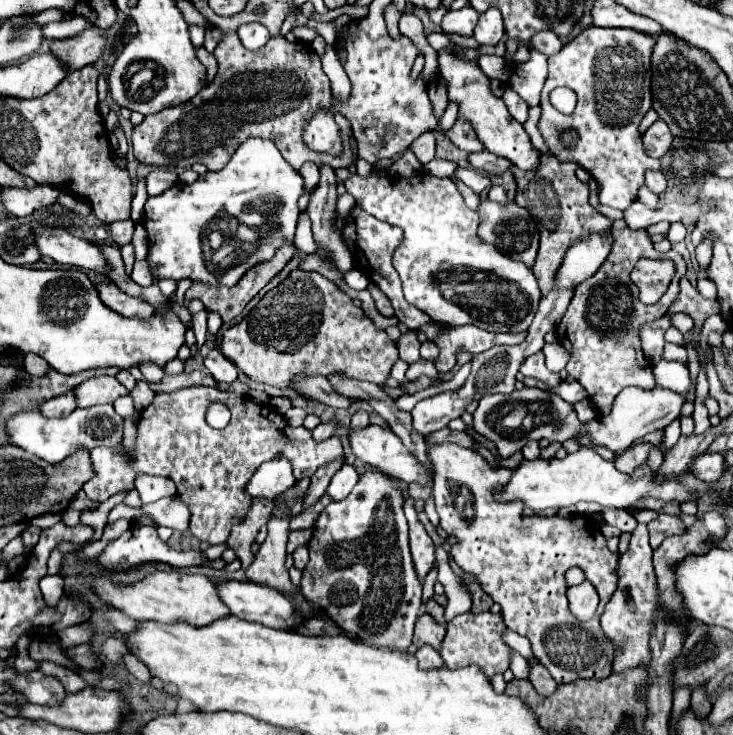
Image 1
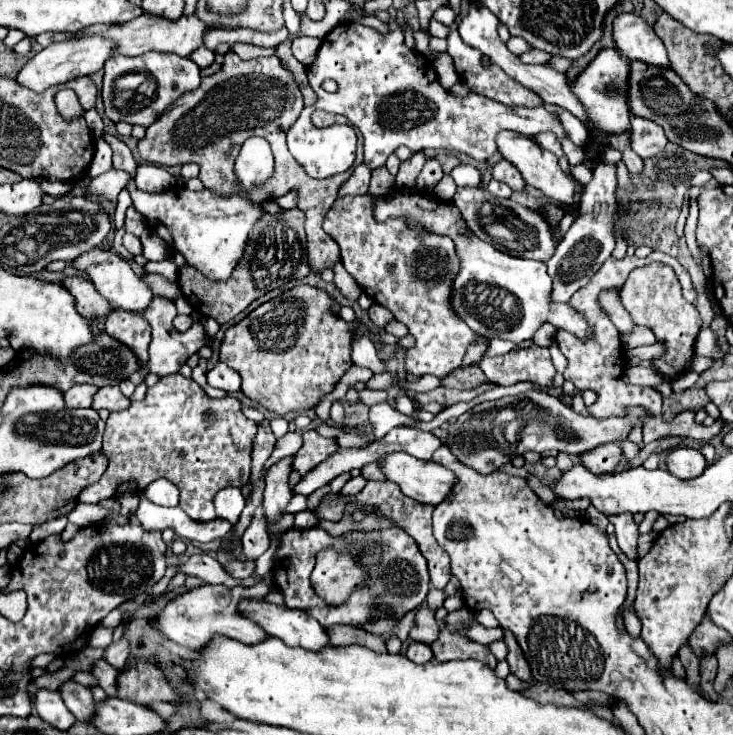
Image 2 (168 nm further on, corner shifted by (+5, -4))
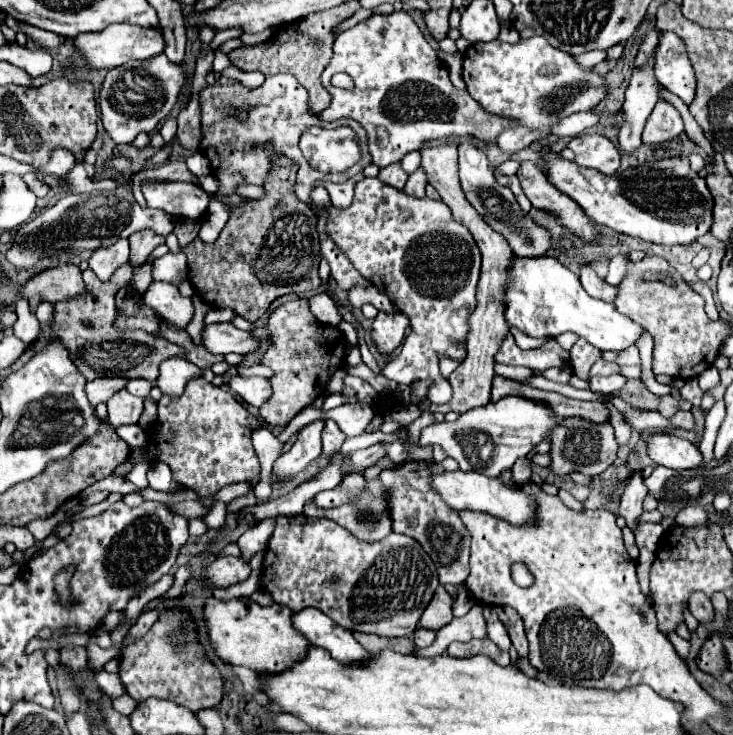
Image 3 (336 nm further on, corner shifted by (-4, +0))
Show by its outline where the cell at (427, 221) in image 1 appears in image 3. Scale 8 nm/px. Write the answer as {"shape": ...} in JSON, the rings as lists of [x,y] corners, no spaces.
{"shape":[[[554,256],[542,258],[514,258],[512,268],[508,270],[508,308],[506,322],[516,326],[532,338],[558,336],[562,332],[574,332],[586,338],[598,350],[626,350],[636,344],[642,336],[642,326],[622,316],[614,304],[592,298],[582,286],[578,276],[562,266]]]}

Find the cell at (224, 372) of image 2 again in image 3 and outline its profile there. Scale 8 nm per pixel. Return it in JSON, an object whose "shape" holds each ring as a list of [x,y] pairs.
{"shape":[[[234,376],[230,380],[230,388],[250,406],[260,408],[268,398],[272,396],[272,384],[266,378],[244,378],[244,376]]]}

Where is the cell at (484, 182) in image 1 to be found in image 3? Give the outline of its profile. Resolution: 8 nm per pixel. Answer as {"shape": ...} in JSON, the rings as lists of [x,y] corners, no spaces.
{"shape":[[[534,36],[530,40],[520,40],[516,44],[508,42],[484,42],[484,44],[472,44],[468,52],[464,54],[464,82],[468,84],[468,94],[480,102],[480,106],[496,116],[518,120],[514,128],[508,128],[500,132],[500,138],[496,138],[500,150],[504,152],[518,152],[522,148],[528,148],[536,140],[544,140],[550,136],[550,128],[568,114],[592,110],[602,100],[606,100],[608,90],[606,82],[600,74],[596,74],[592,68],[582,68],[574,56],[552,48],[552,44],[546,38]]]}

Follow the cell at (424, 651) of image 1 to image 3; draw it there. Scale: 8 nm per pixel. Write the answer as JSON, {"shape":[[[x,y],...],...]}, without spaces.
{"shape":[[[418,628],[418,630],[414,632],[414,644],[416,644],[418,648],[426,648],[426,646],[430,646],[430,644],[434,642],[434,636],[436,636],[436,632]]]}

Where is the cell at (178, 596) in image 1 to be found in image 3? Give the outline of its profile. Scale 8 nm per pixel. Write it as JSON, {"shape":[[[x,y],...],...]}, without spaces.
{"shape":[[[246,596],[226,602],[208,598],[204,612],[216,654],[228,664],[246,666],[258,674],[278,674],[280,670],[288,670],[292,662],[300,662],[300,658],[304,658],[304,650],[310,646],[308,640],[292,626],[294,612],[288,610],[288,606],[272,604],[264,608]]]}

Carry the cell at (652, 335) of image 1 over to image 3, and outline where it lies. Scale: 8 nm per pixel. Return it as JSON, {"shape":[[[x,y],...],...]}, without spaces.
{"shape":[[[582,268],[580,282],[582,282],[584,290],[586,290],[590,296],[602,298],[604,302],[614,302],[614,296],[616,296],[616,292],[618,292],[618,286],[606,284],[602,278],[596,276],[596,272],[594,272],[592,268]]]}

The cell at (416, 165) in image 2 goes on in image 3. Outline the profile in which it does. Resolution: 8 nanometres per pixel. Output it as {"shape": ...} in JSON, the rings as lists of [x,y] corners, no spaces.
{"shape":[[[418,168],[414,174],[410,174],[410,178],[408,178],[408,182],[406,182],[406,186],[402,190],[408,196],[424,198],[424,188],[426,188],[426,176],[424,176],[424,170]]]}

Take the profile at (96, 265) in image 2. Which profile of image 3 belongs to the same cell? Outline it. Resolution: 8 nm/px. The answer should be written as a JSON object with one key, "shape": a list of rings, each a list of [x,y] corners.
{"shape":[[[152,282],[148,290],[142,294],[142,300],[160,314],[168,324],[178,330],[186,330],[186,326],[194,318],[194,304],[190,298],[184,298],[174,284],[168,282]]]}

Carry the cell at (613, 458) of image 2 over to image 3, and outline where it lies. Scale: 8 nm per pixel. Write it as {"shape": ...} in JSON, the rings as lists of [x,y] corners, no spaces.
{"shape":[[[572,416],[564,418],[564,426],[556,426],[550,438],[550,470],[554,476],[568,476],[580,472],[586,476],[598,476],[616,460],[618,442],[614,438],[614,428],[610,424],[594,424],[590,420]]]}

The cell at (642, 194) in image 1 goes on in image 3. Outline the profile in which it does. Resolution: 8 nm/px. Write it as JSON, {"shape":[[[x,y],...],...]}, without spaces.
{"shape":[[[658,100],[642,134],[642,142],[666,142],[684,130],[680,112],[666,100]]]}

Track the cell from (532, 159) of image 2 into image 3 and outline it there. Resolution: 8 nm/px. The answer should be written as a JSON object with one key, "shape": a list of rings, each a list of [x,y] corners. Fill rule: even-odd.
{"shape":[[[542,152],[550,182],[574,198],[586,216],[596,224],[608,226],[620,234],[628,234],[654,244],[690,244],[704,236],[712,226],[714,198],[698,172],[690,168],[686,156],[662,158],[656,162],[626,168],[624,174],[604,176],[596,170],[576,166],[560,158],[556,152]],[[624,188],[624,194],[622,194]]]}

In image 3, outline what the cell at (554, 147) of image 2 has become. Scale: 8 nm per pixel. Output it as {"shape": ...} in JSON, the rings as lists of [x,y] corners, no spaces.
{"shape":[[[580,134],[568,148],[574,152],[574,162],[584,168],[594,168],[606,176],[616,174],[620,166],[618,148],[602,134]]]}

